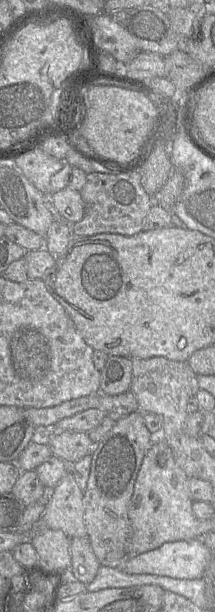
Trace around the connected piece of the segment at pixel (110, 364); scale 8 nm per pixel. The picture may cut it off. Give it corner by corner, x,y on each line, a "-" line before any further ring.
110,356
101,370
100,392
106,395
120,395
130,390
132,382
131,359

